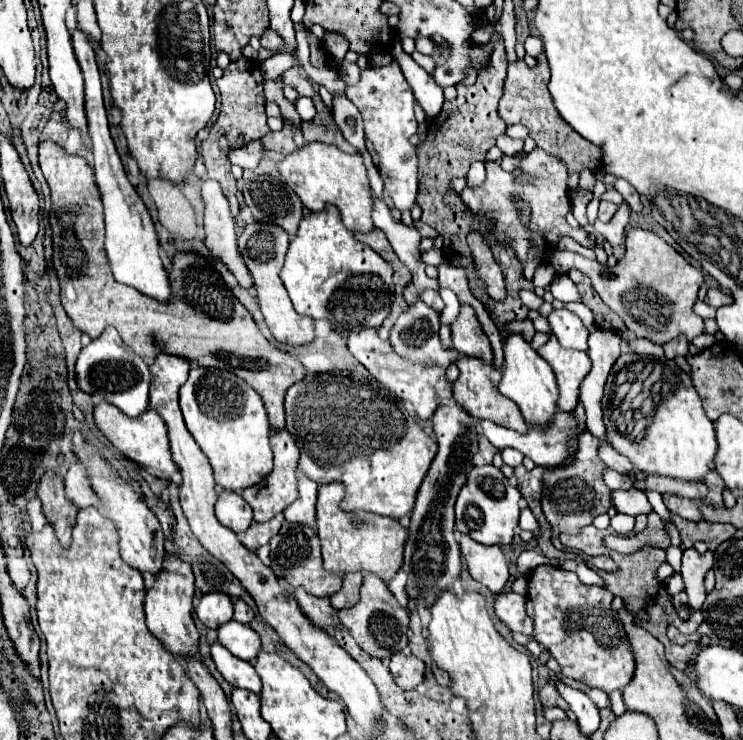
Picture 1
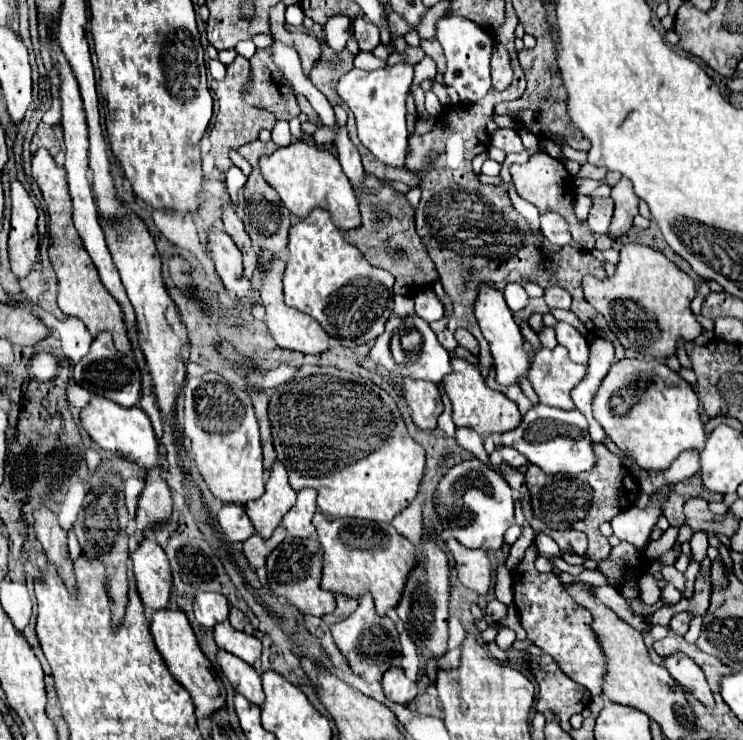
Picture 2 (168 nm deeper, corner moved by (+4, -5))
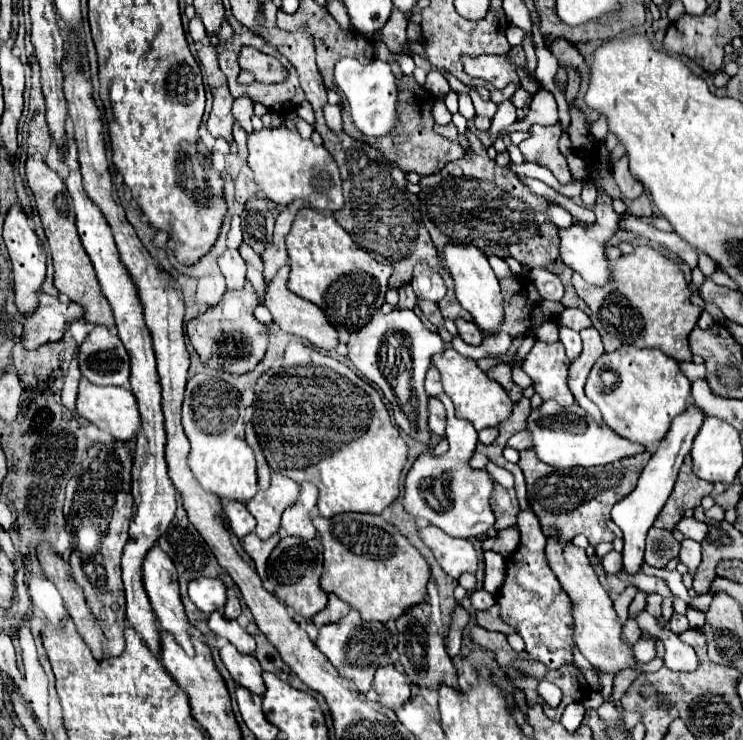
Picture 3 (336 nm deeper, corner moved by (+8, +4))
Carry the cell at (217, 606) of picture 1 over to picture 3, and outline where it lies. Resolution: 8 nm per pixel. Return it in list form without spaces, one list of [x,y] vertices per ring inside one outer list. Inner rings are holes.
[[[198,577],[190,581],[188,595],[200,611],[210,615],[212,611],[223,609],[226,603],[226,586],[220,579]]]

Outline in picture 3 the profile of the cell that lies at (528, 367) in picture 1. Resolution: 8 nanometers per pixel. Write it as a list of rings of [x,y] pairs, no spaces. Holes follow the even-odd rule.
[[[444,245],[442,257],[446,261],[446,267],[448,267],[452,279],[454,279],[454,295],[460,301],[460,305],[466,311],[470,311],[470,315],[474,317],[476,325],[482,331],[498,329],[498,325],[504,317],[502,295],[500,295],[498,277],[494,275],[486,255],[480,249],[476,249],[474,245]]]

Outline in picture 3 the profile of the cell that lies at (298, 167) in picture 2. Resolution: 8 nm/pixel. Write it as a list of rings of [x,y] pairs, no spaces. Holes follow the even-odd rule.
[[[264,127],[248,133],[248,167],[254,173],[254,181],[266,199],[286,207],[292,199],[304,199],[318,211],[338,211],[344,205],[342,179],[334,157],[326,147],[314,145],[310,139],[302,139],[288,127]]]

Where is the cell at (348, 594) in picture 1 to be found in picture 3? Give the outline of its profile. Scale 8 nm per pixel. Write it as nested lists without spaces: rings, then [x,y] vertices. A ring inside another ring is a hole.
[[[328,595],[328,605],[326,605],[326,609],[320,611],[312,621],[314,621],[314,625],[322,627],[322,625],[326,625],[326,623],[336,623],[336,621],[340,621],[344,615],[348,615],[348,611],[350,611],[350,605],[348,605],[348,603],[340,601],[336,595]]]

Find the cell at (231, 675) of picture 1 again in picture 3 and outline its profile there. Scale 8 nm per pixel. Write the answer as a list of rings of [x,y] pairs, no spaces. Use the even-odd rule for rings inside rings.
[[[230,643],[220,649],[220,659],[224,661],[232,679],[256,695],[264,695],[266,685],[262,681],[262,667],[254,655],[242,655]]]

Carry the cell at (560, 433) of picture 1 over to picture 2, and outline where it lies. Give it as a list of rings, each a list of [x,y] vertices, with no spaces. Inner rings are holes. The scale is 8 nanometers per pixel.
[[[544,404],[532,406],[522,424],[512,430],[496,436],[498,446],[512,446],[516,448],[522,456],[526,456],[528,464],[536,464],[548,474],[576,474],[590,470],[594,466],[594,454],[592,454],[592,440],[588,438],[588,424],[586,418],[578,410],[564,412],[560,408],[550,408]]]

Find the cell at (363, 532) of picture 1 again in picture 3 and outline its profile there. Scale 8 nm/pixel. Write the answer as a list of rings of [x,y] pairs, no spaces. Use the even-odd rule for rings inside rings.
[[[340,513],[332,519],[314,517],[324,545],[324,571],[320,587],[326,593],[334,593],[360,613],[364,621],[378,621],[386,625],[402,617],[412,605],[428,599],[430,565],[414,549],[408,549],[408,539],[380,515]]]

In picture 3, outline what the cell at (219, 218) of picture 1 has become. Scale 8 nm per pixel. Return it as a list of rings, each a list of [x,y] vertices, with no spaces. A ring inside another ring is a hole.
[[[228,249],[220,259],[218,259],[220,271],[226,277],[226,285],[228,289],[242,289],[246,283],[246,263],[240,257],[238,251]]]

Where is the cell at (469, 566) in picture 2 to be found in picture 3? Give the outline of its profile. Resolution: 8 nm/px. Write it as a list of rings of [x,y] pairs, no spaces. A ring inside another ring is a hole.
[[[434,525],[418,529],[418,535],[424,545],[432,549],[436,561],[450,577],[458,579],[462,573],[476,573],[478,557],[474,545],[468,539],[450,537]]]

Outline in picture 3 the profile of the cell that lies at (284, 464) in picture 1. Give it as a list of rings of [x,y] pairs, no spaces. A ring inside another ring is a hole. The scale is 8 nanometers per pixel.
[[[272,473],[272,485],[266,491],[258,491],[248,503],[248,511],[256,517],[256,535],[268,539],[280,529],[280,517],[300,495],[300,485],[282,473]]]

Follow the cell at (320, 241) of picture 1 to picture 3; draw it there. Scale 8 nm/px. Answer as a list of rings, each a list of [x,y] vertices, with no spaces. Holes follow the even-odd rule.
[[[300,209],[286,245],[290,257],[288,289],[318,305],[342,335],[362,329],[382,307],[392,267],[378,263],[368,251],[358,247],[332,215],[316,209]]]

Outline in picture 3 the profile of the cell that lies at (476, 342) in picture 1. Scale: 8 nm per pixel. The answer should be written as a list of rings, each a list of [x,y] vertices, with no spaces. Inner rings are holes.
[[[456,319],[456,327],[458,327],[458,333],[460,337],[470,343],[470,345],[480,345],[484,335],[480,331],[480,327],[476,323],[470,323],[470,321],[464,321],[464,319]]]

